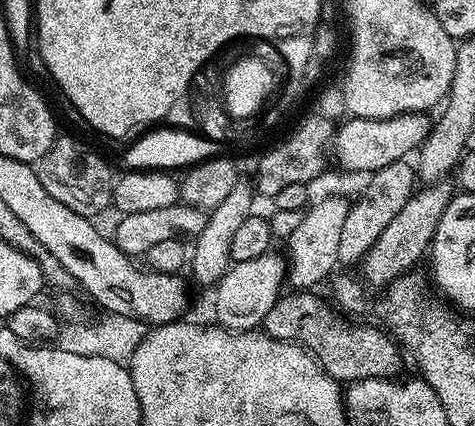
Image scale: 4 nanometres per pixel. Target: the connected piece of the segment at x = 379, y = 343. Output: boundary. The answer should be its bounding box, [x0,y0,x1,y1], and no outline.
[262,292,401,384]

